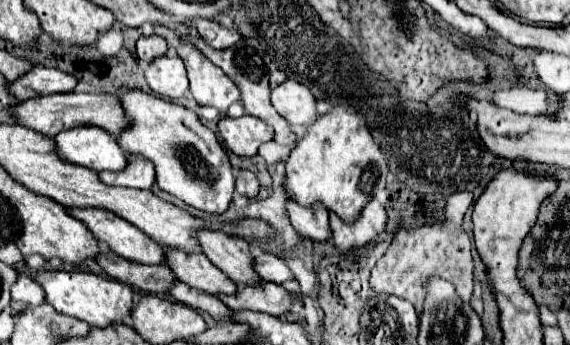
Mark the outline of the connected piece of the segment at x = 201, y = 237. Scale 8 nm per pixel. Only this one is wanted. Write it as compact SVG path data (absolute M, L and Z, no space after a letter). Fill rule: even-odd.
M193 230L193 238L197 238L203 254L237 286L259 282L249 244L243 238L229 236L219 230Z

